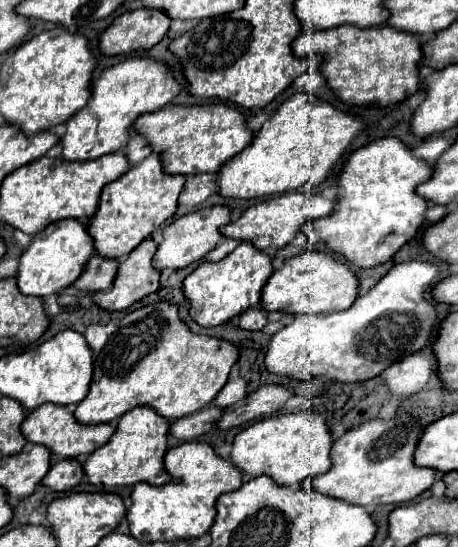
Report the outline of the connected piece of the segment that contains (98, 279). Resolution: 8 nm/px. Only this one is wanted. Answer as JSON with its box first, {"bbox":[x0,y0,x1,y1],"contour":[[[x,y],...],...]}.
{"bbox":[70,254,118,294],"contour":[[[94,254],[92,258],[88,258],[88,266],[84,266],[84,274],[80,274],[80,278],[76,278],[76,282],[72,282],[70,288],[88,294],[108,290],[112,286],[112,278],[116,276],[116,270],[118,270],[116,260],[106,260]]]}

